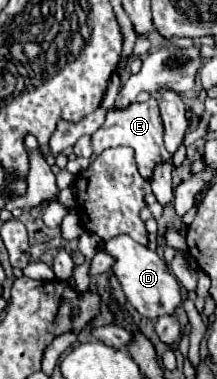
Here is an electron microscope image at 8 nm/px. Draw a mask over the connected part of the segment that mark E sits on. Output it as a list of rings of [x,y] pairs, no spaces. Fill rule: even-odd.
[[[153,97],[149,101],[145,101],[145,103],[133,101],[129,107],[107,111],[105,123],[91,135],[91,141],[93,141],[93,155],[89,159],[83,159],[83,157],[71,159],[71,163],[67,163],[67,167],[65,167],[69,173],[79,175],[79,173],[87,171],[87,167],[105,149],[121,147],[121,145],[127,145],[127,147],[131,147],[135,151],[135,161],[137,161],[137,167],[139,167],[139,173],[143,175],[143,179],[149,179],[153,175],[155,165],[171,161],[171,155],[167,155],[167,149],[163,145],[163,121],[161,121],[161,115],[159,115],[159,105],[157,105],[157,99],[153,99]]]

